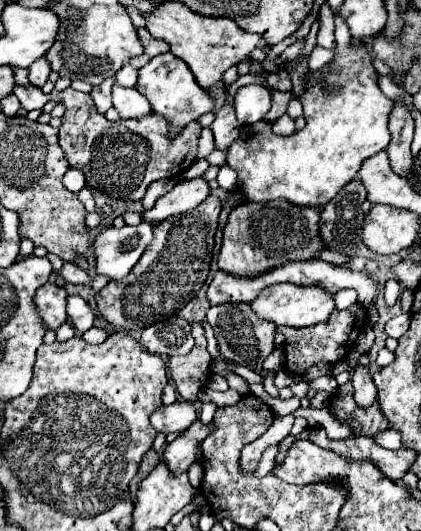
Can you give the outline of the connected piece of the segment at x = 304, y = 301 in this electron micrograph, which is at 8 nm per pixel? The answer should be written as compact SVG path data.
M275 284L265 288L253 302L251 308L259 318L271 320L277 326L293 326L293 328L303 328L303 326L315 326L319 322L325 322L331 312L335 310L335 300L333 294L323 290L321 286L297 286L297 284Z

